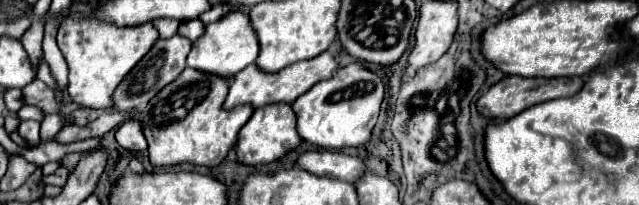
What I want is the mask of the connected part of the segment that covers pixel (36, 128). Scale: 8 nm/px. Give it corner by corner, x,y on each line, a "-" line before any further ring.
22,120
22,136
30,142
30,146
38,146
38,134
40,134
40,122
38,120

